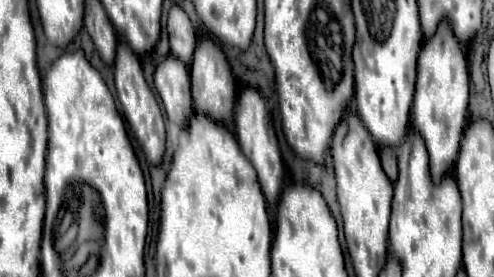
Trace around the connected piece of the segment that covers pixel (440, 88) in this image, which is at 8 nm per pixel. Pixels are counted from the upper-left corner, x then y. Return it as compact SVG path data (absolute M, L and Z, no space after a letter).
M443 20L437 32L423 42L417 64L417 90L411 110L411 122L421 132L431 160L431 176L439 180L455 164L461 134L467 124L467 100L469 100L469 64L463 44L453 32L453 26Z

